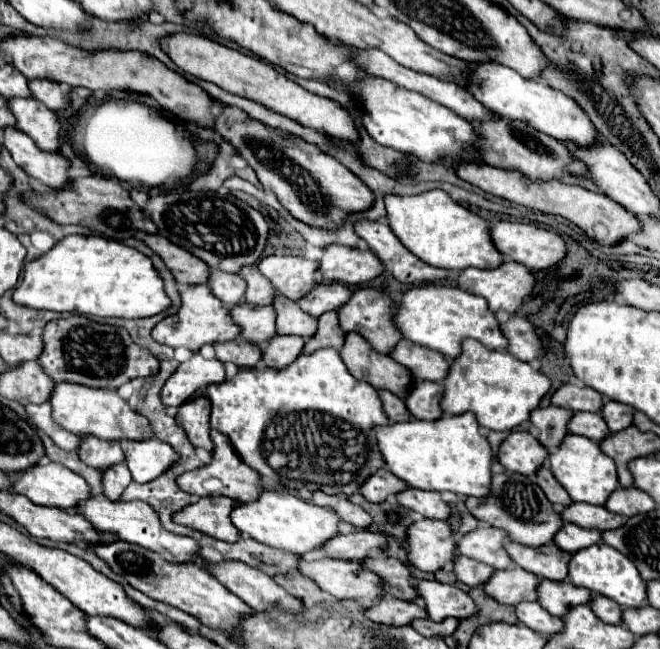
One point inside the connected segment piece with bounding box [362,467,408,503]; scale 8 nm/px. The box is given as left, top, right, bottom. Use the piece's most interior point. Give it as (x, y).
(383, 483)

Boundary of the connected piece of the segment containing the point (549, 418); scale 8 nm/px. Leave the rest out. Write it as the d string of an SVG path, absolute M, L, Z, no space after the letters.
M540 407L530 415L530 423L534 423L540 431L538 441L552 453L554 449L558 449L558 445L562 445L564 437L570 433L566 431L566 423L570 421L570 417L574 417L572 411L562 409L562 407Z

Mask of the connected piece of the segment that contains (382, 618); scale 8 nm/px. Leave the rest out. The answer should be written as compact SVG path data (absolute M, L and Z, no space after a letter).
M384 597L378 601L378 605L366 611L366 617L382 625L410 625L414 619L428 619L428 613L418 603Z

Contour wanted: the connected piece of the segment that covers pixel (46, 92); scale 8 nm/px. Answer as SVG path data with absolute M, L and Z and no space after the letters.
M32 79L30 83L32 97L42 101L52 111L64 111L70 107L70 91L62 89L60 83L48 79Z

